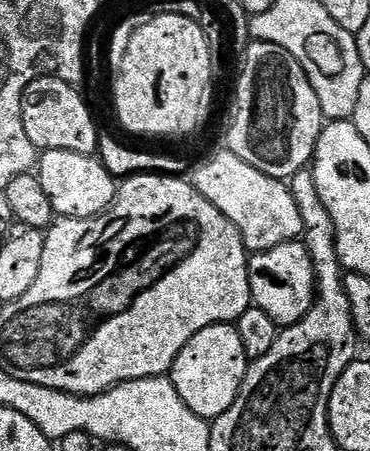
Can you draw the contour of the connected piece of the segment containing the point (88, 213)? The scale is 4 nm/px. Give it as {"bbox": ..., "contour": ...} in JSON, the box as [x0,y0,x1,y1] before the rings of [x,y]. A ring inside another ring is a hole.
{"bbox":[37,150,117,220],"contour":[[[49,150],[37,160],[37,175],[49,202],[53,202],[56,217],[68,220],[94,220],[102,216],[117,195],[117,180],[105,170],[105,166],[95,156],[73,154],[73,150]]]}

